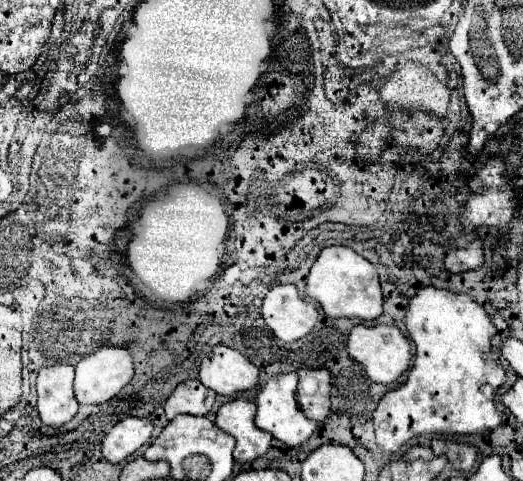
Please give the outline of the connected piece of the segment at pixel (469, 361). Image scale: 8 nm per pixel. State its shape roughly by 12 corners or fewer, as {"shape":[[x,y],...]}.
{"shape":[[425,286],[405,328],[409,380],[373,412],[377,444],[497,428],[497,328]]}

